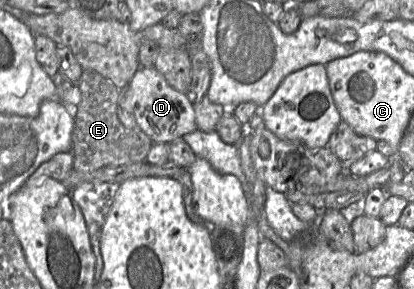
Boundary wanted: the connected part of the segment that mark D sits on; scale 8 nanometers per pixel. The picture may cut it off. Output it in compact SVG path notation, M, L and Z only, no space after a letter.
M140 67L121 93L125 98L126 109L133 112L139 128L153 142L170 143L197 129L193 103L186 94L171 87L153 67Z

